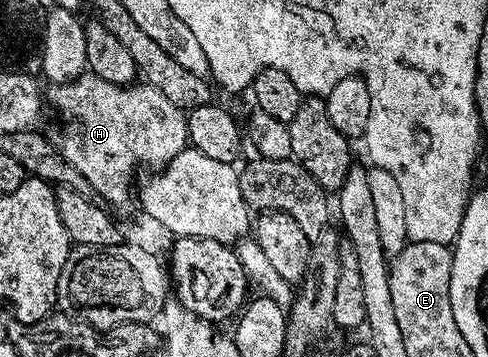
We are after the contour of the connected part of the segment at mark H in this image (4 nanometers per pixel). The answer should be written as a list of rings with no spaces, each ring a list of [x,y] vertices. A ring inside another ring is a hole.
[[[83,73],[57,91],[58,115],[66,122],[60,142],[62,156],[86,178],[91,192],[99,200],[107,199],[102,201],[111,208],[129,201],[130,182],[141,163],[161,169],[188,146],[187,112],[145,81],[121,87]]]

